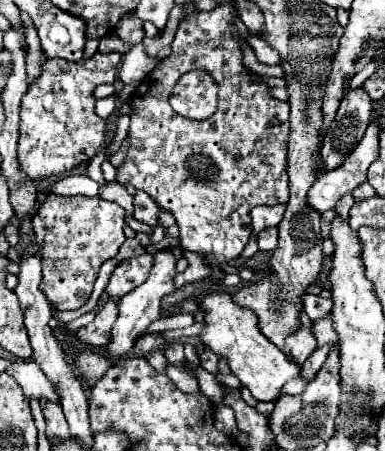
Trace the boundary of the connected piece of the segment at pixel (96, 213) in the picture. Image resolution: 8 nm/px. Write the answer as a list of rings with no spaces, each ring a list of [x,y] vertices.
[[[49,193],[33,217],[37,241],[43,243],[41,291],[55,309],[81,309],[91,297],[103,261],[117,255],[125,241],[125,211],[113,201],[101,197],[61,197]]]

